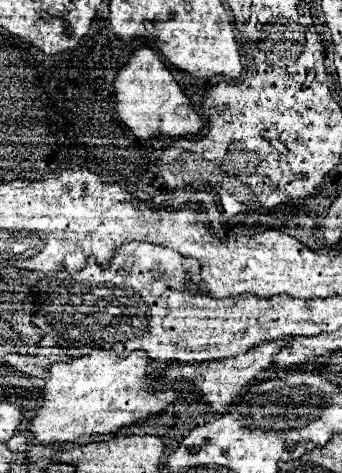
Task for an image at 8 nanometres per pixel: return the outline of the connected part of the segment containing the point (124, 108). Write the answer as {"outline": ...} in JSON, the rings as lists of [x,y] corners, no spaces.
{"outline":[[[149,46],[137,48],[129,62],[119,70],[115,78],[115,98],[119,118],[141,140],[153,140],[161,136],[167,138],[195,136],[203,128],[201,116],[191,106],[189,98],[181,92],[179,84],[173,80],[165,64],[159,60],[157,52],[151,50]]]}

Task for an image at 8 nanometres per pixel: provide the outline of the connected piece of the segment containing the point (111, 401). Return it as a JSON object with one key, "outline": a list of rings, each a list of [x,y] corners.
{"outline":[[[99,350],[89,356],[51,364],[49,378],[43,386],[43,402],[29,418],[27,430],[33,432],[41,444],[75,442],[83,436],[113,434],[139,418],[165,410],[169,404],[173,404],[177,392],[169,388],[165,392],[155,392],[151,388],[155,376],[145,376],[149,362],[151,360],[145,360],[145,352],[137,350],[125,354]]]}

